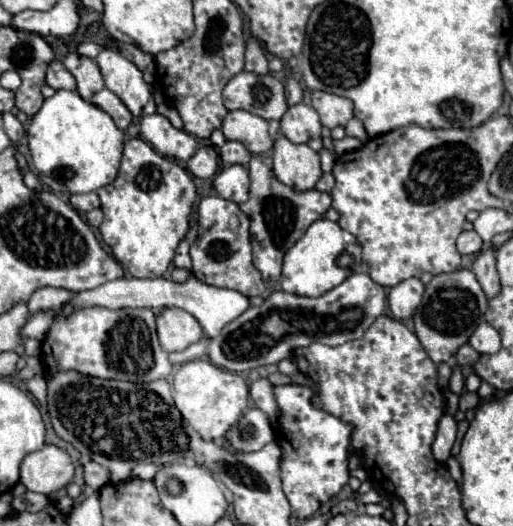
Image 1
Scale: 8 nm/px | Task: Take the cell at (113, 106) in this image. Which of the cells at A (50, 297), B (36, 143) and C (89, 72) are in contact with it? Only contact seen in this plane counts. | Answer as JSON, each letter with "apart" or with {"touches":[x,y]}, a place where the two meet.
{"A":"apart","B":{"touches":[108,115]},"C":{"touches":[96,92]}}

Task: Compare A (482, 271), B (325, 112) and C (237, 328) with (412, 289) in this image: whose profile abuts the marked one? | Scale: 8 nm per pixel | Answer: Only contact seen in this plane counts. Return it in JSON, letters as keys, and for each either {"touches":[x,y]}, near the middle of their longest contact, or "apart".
{"A":"apart","B":"apart","C":{"touches":[386,300]}}

